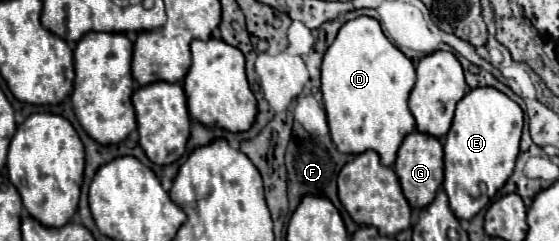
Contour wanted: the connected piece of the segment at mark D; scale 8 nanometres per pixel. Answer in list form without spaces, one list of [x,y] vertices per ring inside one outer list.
[[[356,17],[346,21],[322,59],[322,95],[334,145],[342,153],[350,155],[358,155],[372,149],[380,155],[384,165],[394,165],[398,145],[408,133],[416,129],[414,115],[408,109],[408,95],[414,87],[414,81],[416,81],[414,63],[396,45],[388,41],[376,19]]]

